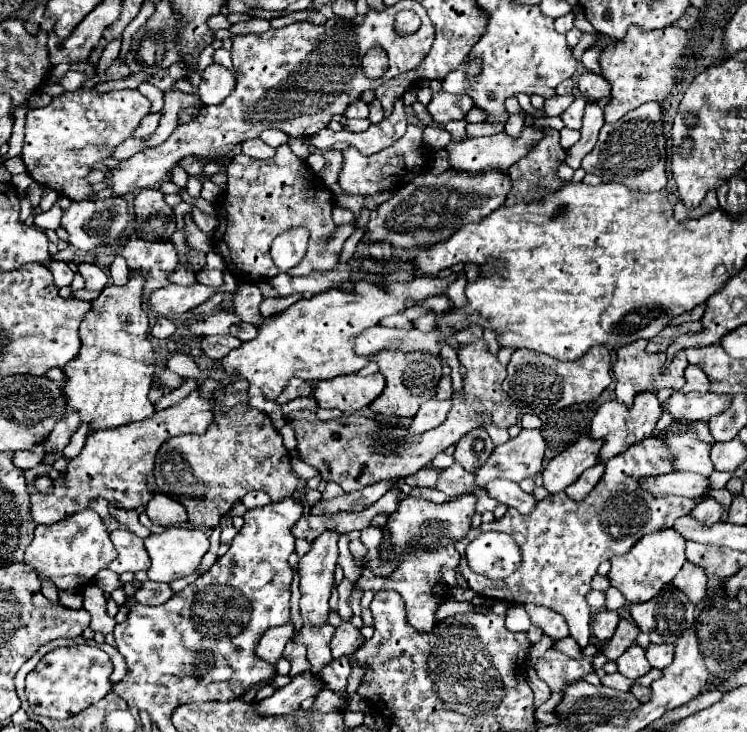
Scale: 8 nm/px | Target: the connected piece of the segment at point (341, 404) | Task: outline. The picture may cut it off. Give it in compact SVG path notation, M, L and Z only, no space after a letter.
M341 375L329 381L315 383L315 401L323 409L339 409L343 413L353 413L361 407L371 405L375 397L385 389L385 377L375 375Z

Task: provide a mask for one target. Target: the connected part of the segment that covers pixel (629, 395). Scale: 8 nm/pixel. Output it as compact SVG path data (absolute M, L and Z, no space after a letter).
M641 339L641 341L633 341L633 343L617 349L617 359L615 359L615 365L613 365L613 373L615 373L615 379L617 379L615 397L623 405L633 405L633 397L639 391L659 391L663 387L681 389L685 385L683 371L689 365L687 357L685 357L685 351L677 353L677 357L673 357L673 361L669 363L665 353L651 355L651 353L645 351L645 347L647 347L647 341Z

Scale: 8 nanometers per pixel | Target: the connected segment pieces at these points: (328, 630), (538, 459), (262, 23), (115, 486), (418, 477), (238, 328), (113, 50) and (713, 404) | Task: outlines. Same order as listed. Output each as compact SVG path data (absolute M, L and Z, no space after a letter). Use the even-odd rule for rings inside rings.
M323 621L321 625L303 625L295 635L293 641L307 647L307 659L311 663L311 673L319 675L321 667L327 665L333 657L329 651L329 639L333 637L333 627L329 621Z
M523 429L517 437L495 447L489 461L477 469L475 485L485 489L489 481L509 479L521 483L525 477L535 477L543 469L545 441L539 429Z
M251 17L249 21L243 21L243 23L235 23L229 27L229 31L233 35L241 35L241 33L263 33L265 29L269 29L269 21L267 19L257 19L257 17Z
M199 391L189 393L179 405L173 405L169 409L157 411L153 417L139 421L139 423L129 423L117 429L99 429L99 433L91 433L85 441L85 447L81 455L69 461L67 473L59 473L47 463L41 463L33 469L25 469L25 479L27 479L27 491L31 495L31 515L35 523L49 525L57 523L77 511L83 511L91 507L95 499L105 499L111 507L119 509L137 509L149 503L153 497L153 491L147 485L149 475L153 475L153 465L155 465L155 453L159 445L163 445L167 439L183 433L205 433L209 423L213 421L213 403L205 401L199 397ZM37 475L49 475L55 481L55 491L45 495L39 493L33 487L33 479Z
M425 467L425 469L421 469L421 473L415 473L415 475L407 477L405 483L411 485L411 487L435 487L437 477L439 477L439 471L431 469L431 467Z
M235 323L231 325L231 335L237 335L241 341L251 341L257 337L257 329L251 323Z
M121 38L108 43L108 45L103 50L99 63L97 65L97 73L101 73L111 66L113 61L119 56L121 45Z
M673 393L665 405L673 417L679 419L693 419L693 421L709 421L717 413L729 409L729 395L727 393Z

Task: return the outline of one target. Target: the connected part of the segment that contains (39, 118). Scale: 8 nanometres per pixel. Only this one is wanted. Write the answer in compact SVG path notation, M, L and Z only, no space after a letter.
M95 87L91 89L77 89L73 93L61 93L55 97L47 107L43 109L29 109L27 123L25 123L25 143L21 159L27 167L27 173L41 185L55 189L57 193L69 197L71 201L83 201L95 195L93 185L87 183L87 175L91 173L95 163L101 163L103 159L109 159L113 155L113 149L123 143L127 137L133 135L133 131L139 127L141 119L149 115L151 103L147 97L143 97L137 89L121 89L121 91L107 91L99 93Z

